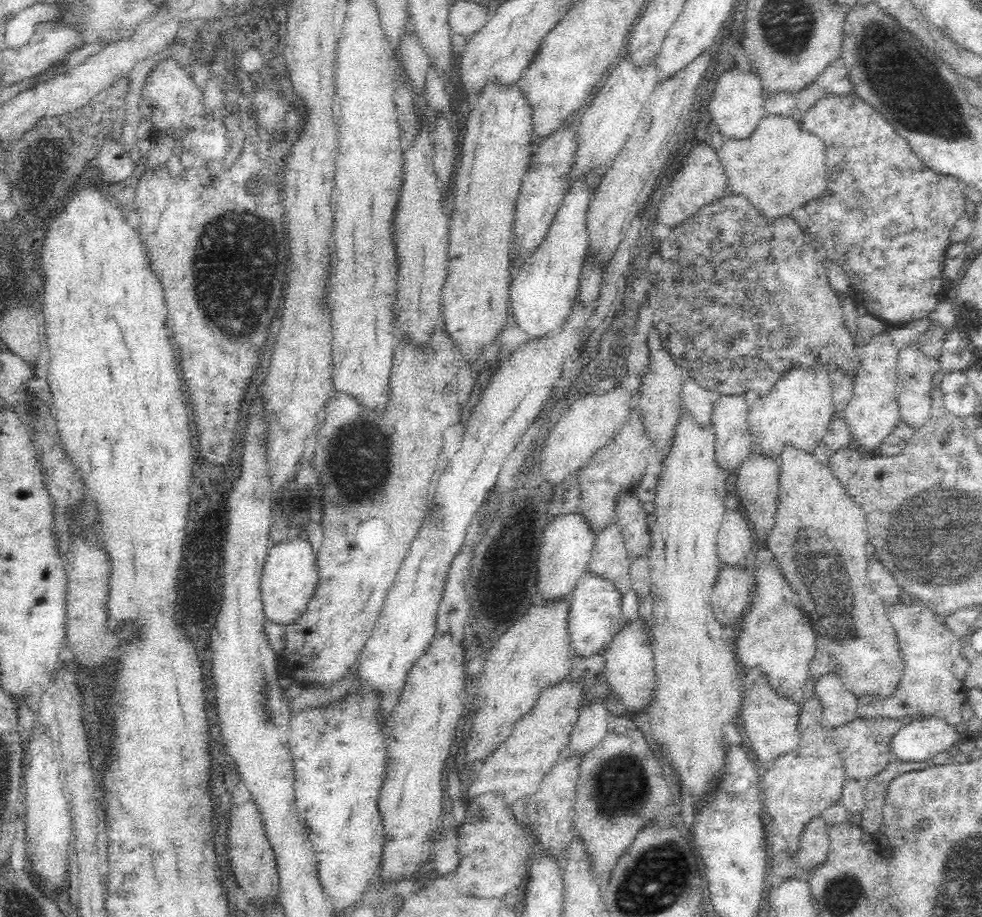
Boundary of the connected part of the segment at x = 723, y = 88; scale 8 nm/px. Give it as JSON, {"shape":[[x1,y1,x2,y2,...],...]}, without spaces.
{"shape":[[740,68,730,69,720,78,722,84,716,84,716,90,710,100,710,114,712,122,716,126,716,132,720,132,726,140,743,141,756,132,760,120,764,118,764,96,762,96,760,78,753,72,742,74]]}

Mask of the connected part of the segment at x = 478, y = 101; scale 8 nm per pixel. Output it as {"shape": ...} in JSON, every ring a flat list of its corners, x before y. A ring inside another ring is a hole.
{"shape":[[490,78,483,88,476,92,475,98,465,111,468,117,466,132,463,136,462,165,456,170,454,214,449,224,449,244,447,258,449,273,443,286,444,322,448,332,454,337,457,348,467,360,474,360,490,346,500,324,506,320,508,308,508,284,512,258,513,222,515,208,524,176,532,154,533,111,526,93,522,91,519,80,504,85,499,78]]}

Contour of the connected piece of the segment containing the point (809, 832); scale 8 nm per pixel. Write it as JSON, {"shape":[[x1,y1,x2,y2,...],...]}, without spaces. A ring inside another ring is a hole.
{"shape":[[820,817,811,820,801,836,800,848,794,860,801,873,812,873,828,862,830,852,829,825]]}

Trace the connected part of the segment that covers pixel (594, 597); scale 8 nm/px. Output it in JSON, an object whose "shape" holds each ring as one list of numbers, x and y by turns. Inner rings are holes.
{"shape":[[587,571,577,581,572,598,570,598,570,608,567,612,567,629,570,633,571,654,580,663,594,654,602,653,606,646,620,632,618,622,620,622,621,594,616,594,614,586,610,582,603,580,596,573]]}

